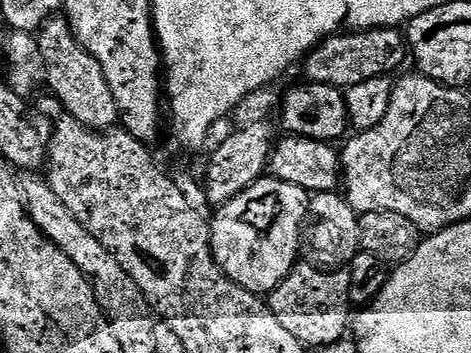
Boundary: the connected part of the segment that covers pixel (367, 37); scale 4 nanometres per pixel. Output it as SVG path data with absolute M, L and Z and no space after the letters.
M376 28L358 32L340 32L323 39L305 59L308 83L350 88L365 80L394 75L394 70L409 58L407 39L398 29Z

